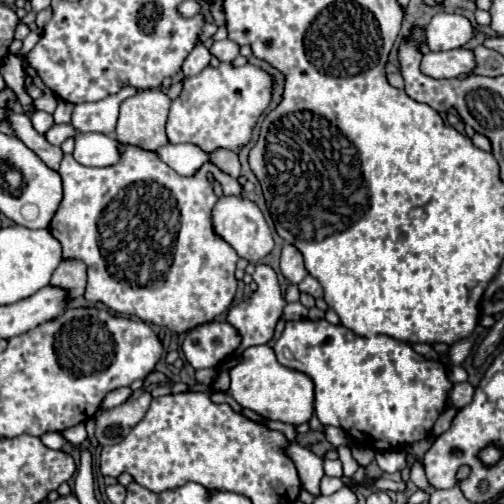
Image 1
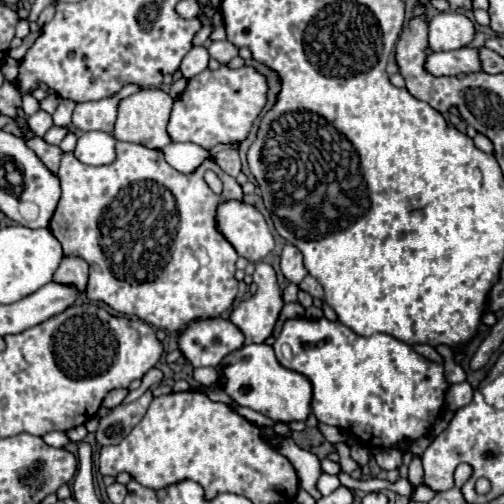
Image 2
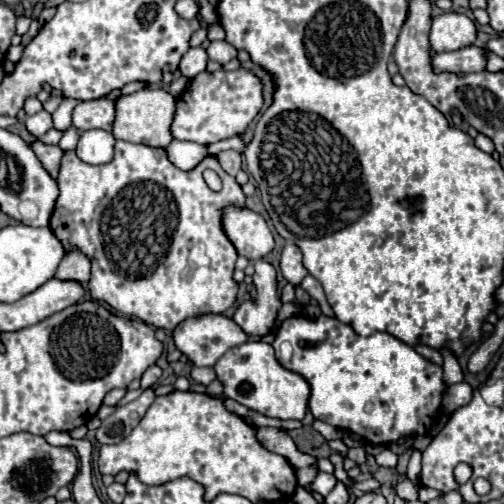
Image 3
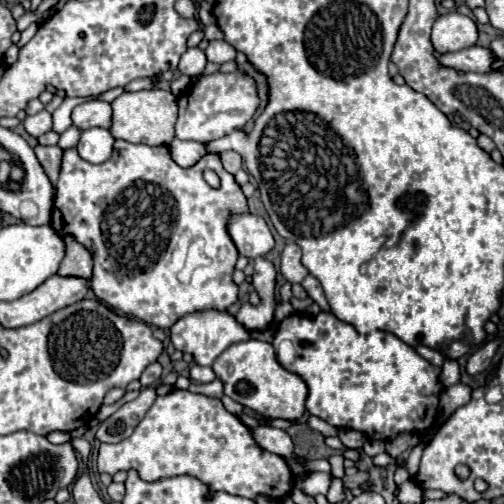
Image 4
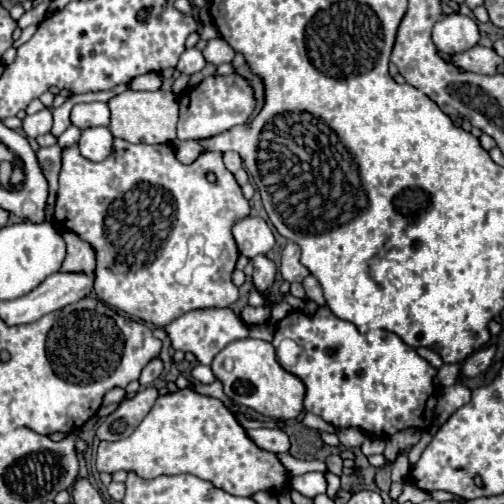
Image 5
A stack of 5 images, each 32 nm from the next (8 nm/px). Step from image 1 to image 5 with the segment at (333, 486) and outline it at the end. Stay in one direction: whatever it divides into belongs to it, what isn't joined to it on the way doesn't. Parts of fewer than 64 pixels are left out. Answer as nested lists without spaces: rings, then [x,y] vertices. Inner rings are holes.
[[[308,472],[302,476],[292,476],[290,478],[290,488],[298,490],[300,494],[314,498],[318,494],[326,494],[326,474],[324,472]]]

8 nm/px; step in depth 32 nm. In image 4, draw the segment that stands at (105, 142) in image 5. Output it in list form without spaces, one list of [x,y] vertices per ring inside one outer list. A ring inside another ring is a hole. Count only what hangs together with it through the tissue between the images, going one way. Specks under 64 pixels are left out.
[[[90,128],[84,130],[78,142],[78,154],[80,158],[92,162],[92,164],[102,164],[112,156],[114,146],[114,136],[104,130],[104,128]]]

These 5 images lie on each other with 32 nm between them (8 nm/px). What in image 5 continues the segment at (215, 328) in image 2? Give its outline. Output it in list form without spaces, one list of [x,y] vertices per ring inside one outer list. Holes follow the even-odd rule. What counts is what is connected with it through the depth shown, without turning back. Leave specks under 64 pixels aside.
[[[208,308],[208,310],[192,310],[180,318],[176,318],[172,324],[164,328],[172,340],[174,350],[192,352],[200,364],[210,364],[214,356],[226,348],[234,340],[248,338],[248,328],[244,322],[230,310],[230,308]]]

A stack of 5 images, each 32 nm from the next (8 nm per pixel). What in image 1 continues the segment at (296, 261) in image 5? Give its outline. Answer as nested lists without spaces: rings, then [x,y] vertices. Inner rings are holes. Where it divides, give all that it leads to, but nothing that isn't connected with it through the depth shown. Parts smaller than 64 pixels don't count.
[[[284,244],[284,248],[282,248],[280,270],[286,276],[286,280],[290,280],[292,284],[300,284],[300,280],[304,280],[304,276],[308,274],[302,254],[292,244]]]

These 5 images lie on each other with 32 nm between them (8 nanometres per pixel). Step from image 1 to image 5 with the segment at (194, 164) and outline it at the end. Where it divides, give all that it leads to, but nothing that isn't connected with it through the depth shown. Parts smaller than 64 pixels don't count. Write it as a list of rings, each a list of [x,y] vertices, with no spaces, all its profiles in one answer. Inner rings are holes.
[[[174,140],[172,146],[174,146],[174,152],[176,152],[176,158],[178,158],[182,164],[192,164],[192,162],[204,152],[204,148],[202,148],[196,140],[188,140],[188,142]]]

